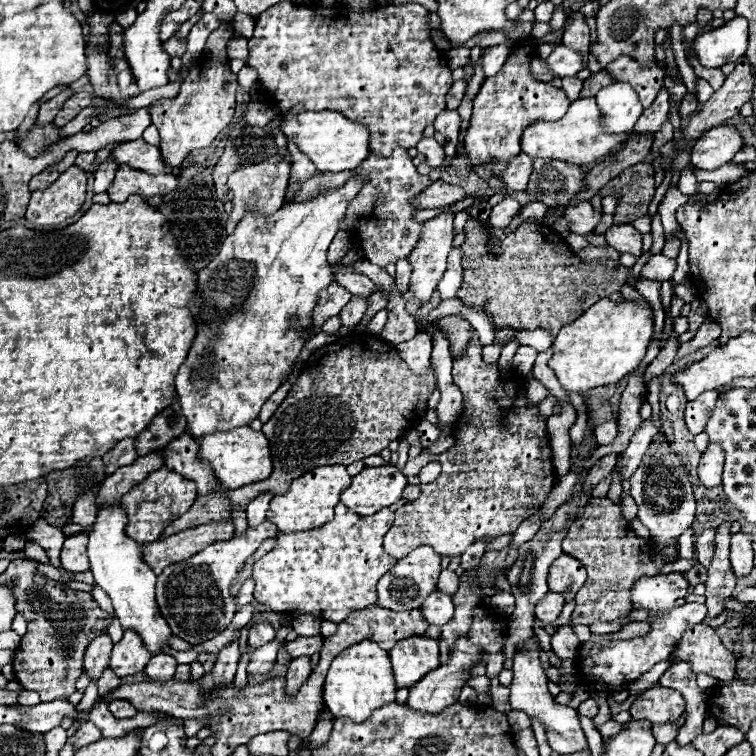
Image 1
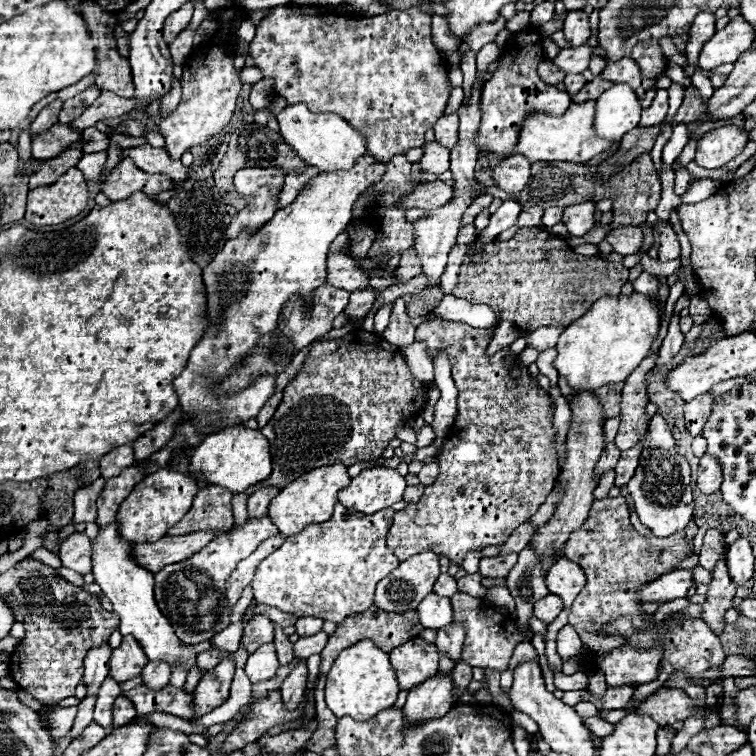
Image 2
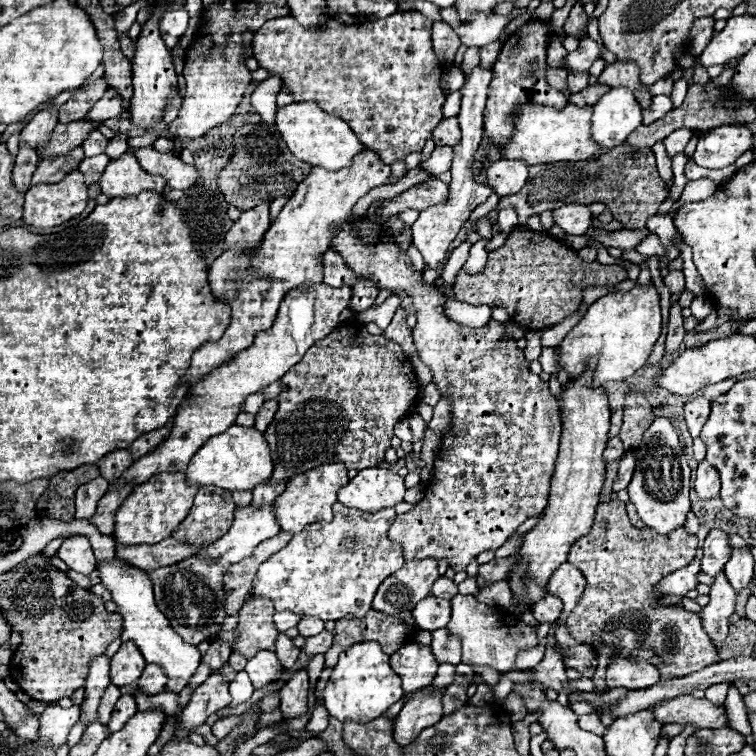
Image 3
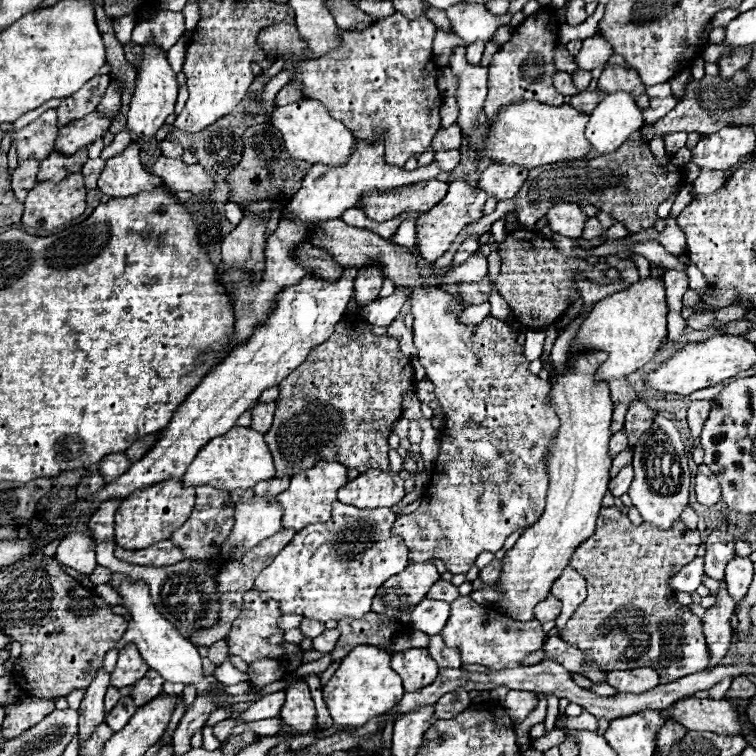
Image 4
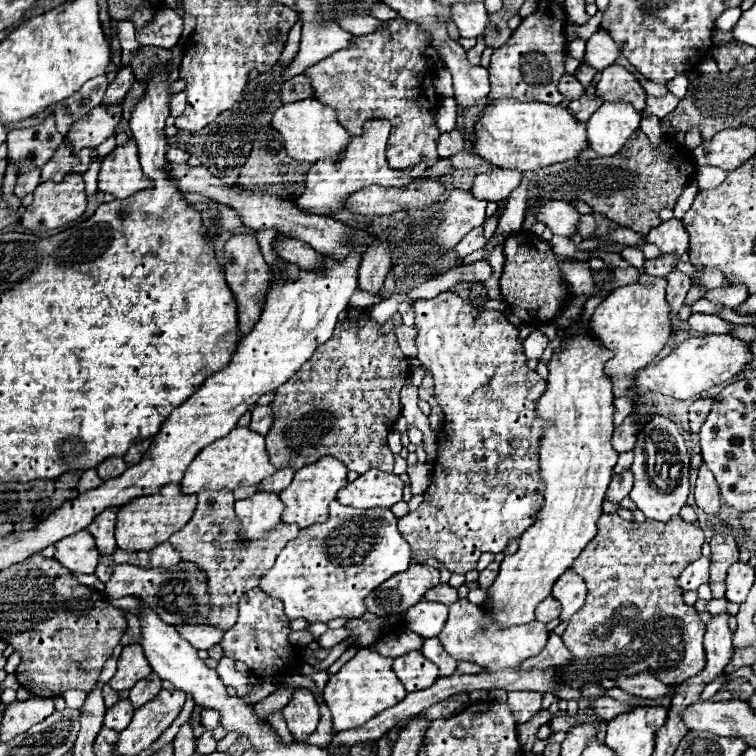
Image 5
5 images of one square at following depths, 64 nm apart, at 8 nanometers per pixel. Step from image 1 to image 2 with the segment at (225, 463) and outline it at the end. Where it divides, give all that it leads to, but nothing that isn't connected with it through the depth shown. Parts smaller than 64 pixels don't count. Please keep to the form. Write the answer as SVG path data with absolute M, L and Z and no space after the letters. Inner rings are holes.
M228 426L222 432L210 434L194 450L190 460L190 474L198 474L204 482L212 486L224 486L230 492L244 492L246 488L270 478L272 460L268 450L268 440L260 430L250 430L244 426Z

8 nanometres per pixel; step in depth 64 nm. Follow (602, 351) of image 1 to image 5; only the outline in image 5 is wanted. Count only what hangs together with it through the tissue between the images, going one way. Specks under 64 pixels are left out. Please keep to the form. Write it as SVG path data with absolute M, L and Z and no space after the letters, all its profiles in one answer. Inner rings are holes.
M640 274L634 284L612 290L592 314L590 330L608 350L614 350L614 358L606 362L604 370L608 376L634 374L648 366L672 334L670 306L666 302L666 278Z

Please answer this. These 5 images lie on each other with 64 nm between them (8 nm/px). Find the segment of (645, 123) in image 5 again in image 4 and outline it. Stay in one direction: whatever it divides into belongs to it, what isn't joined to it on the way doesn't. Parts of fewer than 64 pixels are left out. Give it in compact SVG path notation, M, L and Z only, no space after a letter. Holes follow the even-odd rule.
M654 136L648 144L650 144L650 150L654 152L654 156L658 158L660 164L668 164L668 162L670 162L668 156L666 156L666 150L664 150L664 140L662 140L662 136Z

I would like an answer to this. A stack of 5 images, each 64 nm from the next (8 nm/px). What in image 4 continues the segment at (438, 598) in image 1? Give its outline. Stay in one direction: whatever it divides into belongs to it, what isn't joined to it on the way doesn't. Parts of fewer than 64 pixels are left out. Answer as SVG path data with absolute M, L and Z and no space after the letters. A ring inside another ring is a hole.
M422 600L410 612L410 624L414 630L424 632L426 636L436 636L442 632L450 616L450 604L440 600Z

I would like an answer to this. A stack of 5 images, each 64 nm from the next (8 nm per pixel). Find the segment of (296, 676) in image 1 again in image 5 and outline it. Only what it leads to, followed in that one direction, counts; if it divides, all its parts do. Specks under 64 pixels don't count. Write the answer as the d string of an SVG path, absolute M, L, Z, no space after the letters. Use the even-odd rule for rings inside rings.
M298 688L290 700L290 704L282 710L288 728L296 742L306 742L310 734L318 728L318 704L314 700L314 694L308 688Z

